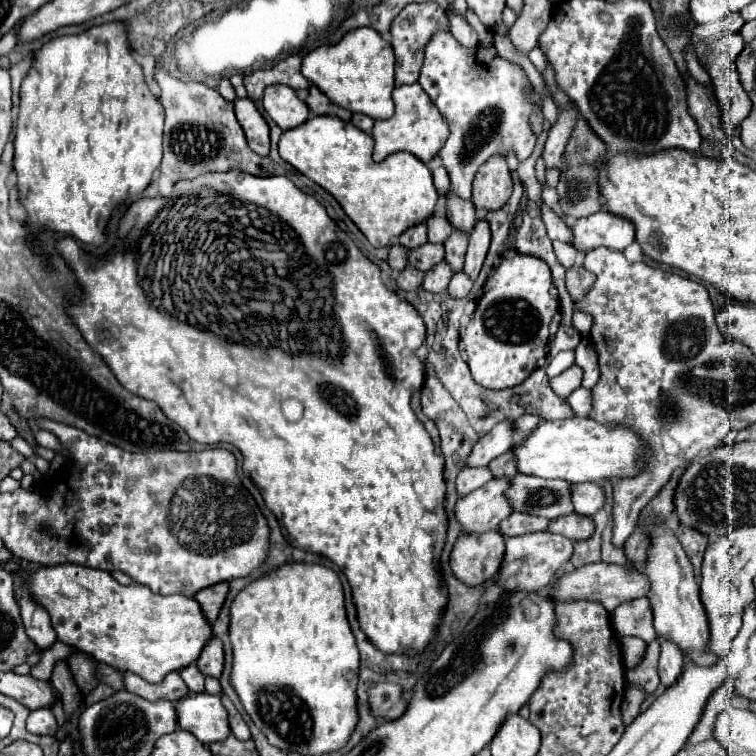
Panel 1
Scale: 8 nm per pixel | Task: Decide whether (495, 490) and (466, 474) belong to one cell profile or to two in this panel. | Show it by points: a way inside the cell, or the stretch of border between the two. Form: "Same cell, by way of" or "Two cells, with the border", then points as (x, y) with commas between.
Two cells, with the border (460, 497), (478, 490), (487, 482), (493, 480), (494, 477)

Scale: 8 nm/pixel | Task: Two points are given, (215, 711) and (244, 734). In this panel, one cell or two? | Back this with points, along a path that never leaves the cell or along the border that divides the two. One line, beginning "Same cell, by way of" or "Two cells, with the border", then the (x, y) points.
Two cells, with the border (221, 697), (221, 700), (223, 701), (223, 704), (225, 705), (225, 708), (227, 709), (229, 715), (229, 724), (231, 725), (232, 735)

